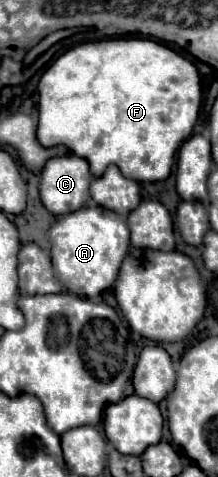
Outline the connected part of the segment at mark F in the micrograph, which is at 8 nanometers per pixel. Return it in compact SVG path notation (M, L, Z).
M153 39L93 41L69 49L39 81L39 129L43 147L65 145L77 157L87 159L91 173L101 177L109 165L117 165L135 181L163 181L171 175L179 145L191 135L201 107L199 73L191 61Z

